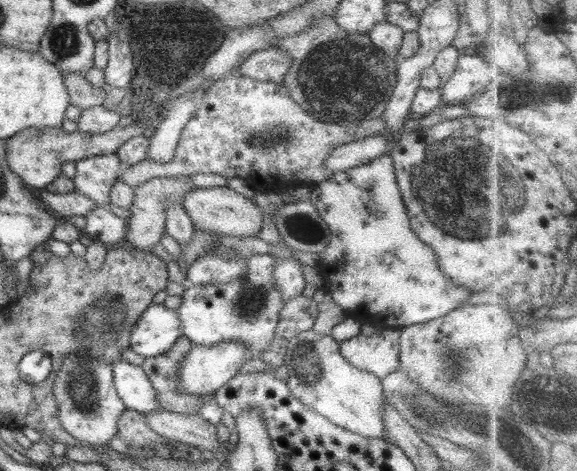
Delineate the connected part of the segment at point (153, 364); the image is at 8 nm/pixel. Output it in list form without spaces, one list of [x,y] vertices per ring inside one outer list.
[[[181,335],[167,352],[146,358],[141,366],[151,379],[155,387],[155,398],[163,410],[189,416],[200,414],[203,396],[177,390],[179,385],[177,367],[181,365],[181,359],[193,345],[191,340]]]

